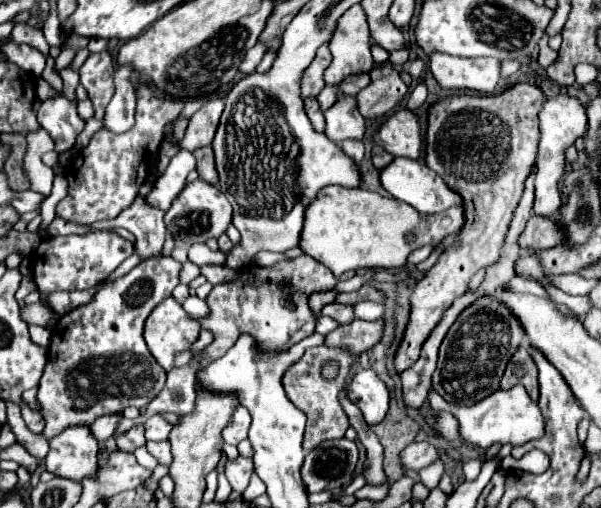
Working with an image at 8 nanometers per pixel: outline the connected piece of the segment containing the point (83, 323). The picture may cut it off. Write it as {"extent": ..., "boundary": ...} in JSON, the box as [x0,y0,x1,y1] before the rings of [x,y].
{"extent":[37,257,181,439],"boundary":[[[155,257],[147,259],[145,263],[131,269],[127,275],[115,281],[103,281],[93,295],[93,299],[81,307],[75,307],[67,315],[61,315],[51,331],[49,343],[49,359],[45,373],[39,381],[37,399],[41,403],[41,415],[45,419],[45,437],[51,439],[67,427],[73,425],[91,425],[101,415],[115,415],[121,413],[125,407],[133,405],[137,409],[151,403],[159,391],[165,387],[165,369],[153,361],[145,339],[143,339],[143,323],[149,313],[179,285],[179,271],[181,263],[173,257]]]}

